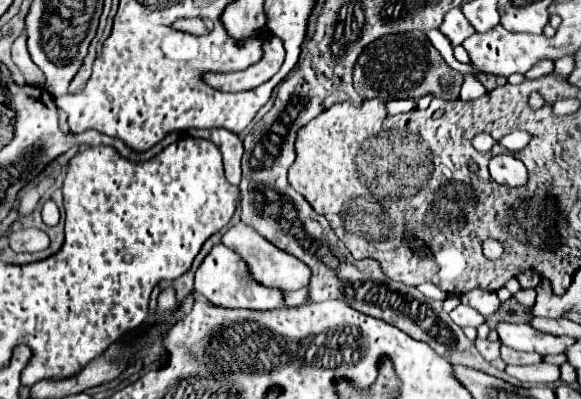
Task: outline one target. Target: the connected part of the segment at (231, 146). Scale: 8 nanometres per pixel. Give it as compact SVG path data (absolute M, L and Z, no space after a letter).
M215 128L215 130L205 130L205 140L211 140L221 148L225 178L237 186L241 180L241 156L243 156L243 144L239 136L225 128Z

